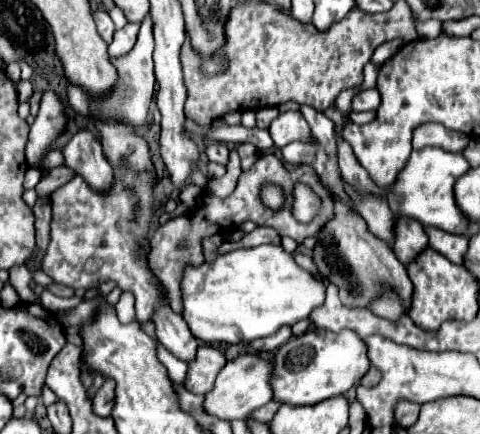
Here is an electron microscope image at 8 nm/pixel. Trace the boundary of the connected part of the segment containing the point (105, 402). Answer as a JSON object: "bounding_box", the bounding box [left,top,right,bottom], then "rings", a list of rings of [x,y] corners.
{"bounding_box":[93,378,115,416],"rings":[[[107,378],[93,398],[93,412],[99,414],[99,416],[109,416],[111,410],[113,410],[113,398],[115,398],[113,380]]]}

